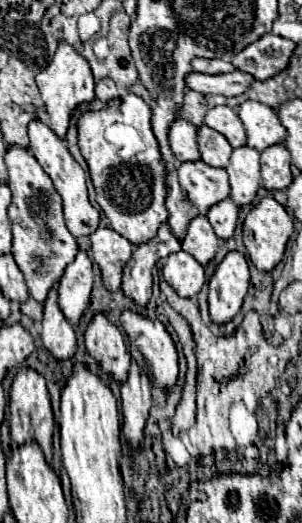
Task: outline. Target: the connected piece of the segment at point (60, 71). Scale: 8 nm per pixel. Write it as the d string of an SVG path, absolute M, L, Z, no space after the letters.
M60 40L52 62L36 76L36 84L38 84L42 100L46 104L46 112L48 112L48 118L50 118L50 128L60 138L64 138L64 134L68 130L68 120L70 120L72 110L82 102L94 100L94 78L92 78L92 70L90 70L88 60L82 54L78 54L68 42Z

